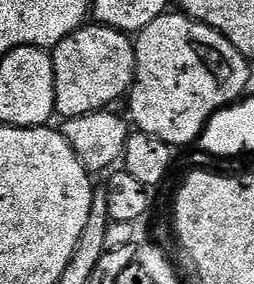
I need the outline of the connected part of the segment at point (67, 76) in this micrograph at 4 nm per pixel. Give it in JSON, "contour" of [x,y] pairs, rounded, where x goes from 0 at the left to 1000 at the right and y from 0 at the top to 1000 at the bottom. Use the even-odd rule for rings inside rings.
{"contour":[[[335,81],[327,99],[244,134],[201,187],[220,387],[252,415],[437,384],[453,352],[484,356],[508,335],[535,278],[531,151],[508,116],[421,99],[413,85]]]}

